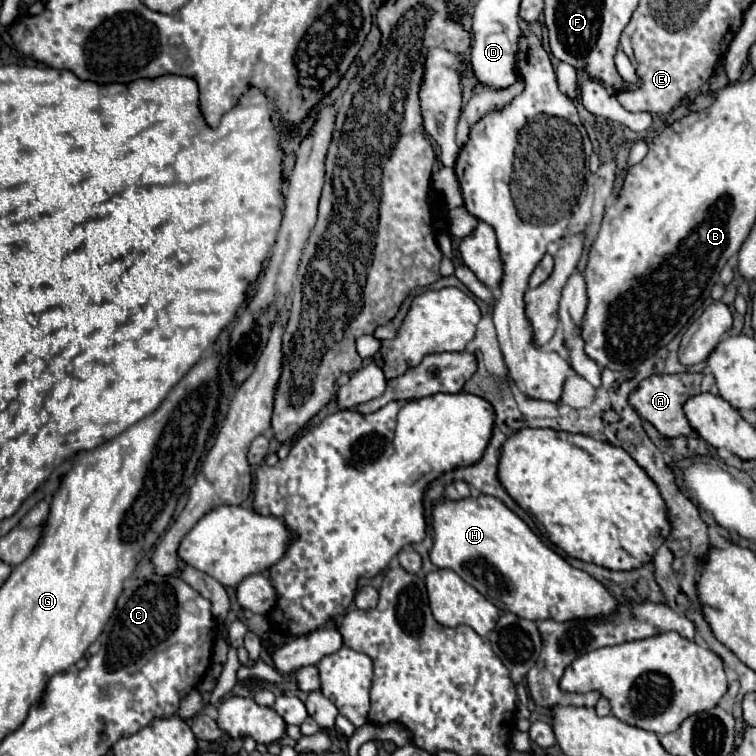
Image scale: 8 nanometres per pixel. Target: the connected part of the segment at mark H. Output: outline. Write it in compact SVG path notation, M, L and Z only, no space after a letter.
M479 495L479 497L465 497L465 499L441 499L441 501L435 501L433 503L433 547L429 551L429 559L435 567L439 569L451 569L455 571L461 579L465 579L469 585L477 587L477 591L481 591L481 595L485 595L495 607L503 609L503 611L511 611L515 615L521 615L523 619L533 619L533 621L541 621L541 619L547 619L547 615L551 619L557 619L557 621L565 621L565 619L583 619L583 617L589 617L589 615L605 615L605 611L613 611L613 595L601 585L597 583L593 577L585 575L585 571L579 571L575 567L571 567L563 557L559 557L553 549L549 549L509 507L505 507L499 499L491 497L491 495Z

